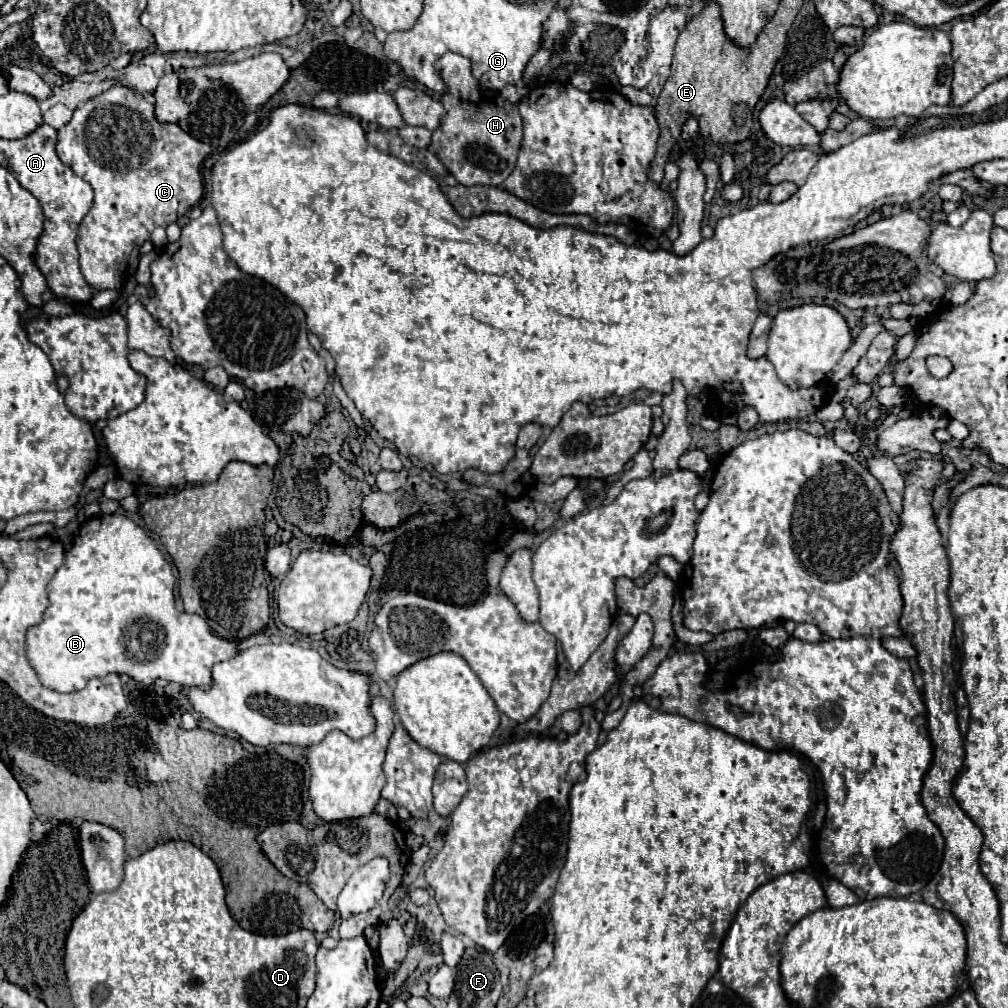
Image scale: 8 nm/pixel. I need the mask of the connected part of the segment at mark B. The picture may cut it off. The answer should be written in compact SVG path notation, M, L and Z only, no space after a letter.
M113 513L105 517L87 519L63 565L47 585L51 607L47 607L43 623L27 629L27 657L35 667L41 683L61 693L83 689L93 677L109 673L129 675L137 683L149 687L157 679L179 685L211 685L211 667L223 659L235 657L235 643L211 633L205 619L199 615L185 615L175 609L175 575L169 561L159 551L153 537L149 537L129 517Z

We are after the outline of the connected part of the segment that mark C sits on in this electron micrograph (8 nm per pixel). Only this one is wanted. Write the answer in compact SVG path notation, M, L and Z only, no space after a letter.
M115 85L75 109L73 119L57 131L57 155L63 165L71 167L73 173L85 179L95 191L93 207L81 221L77 233L81 273L95 291L121 289L133 247L143 245L155 227L175 223L201 199L203 181L199 169L209 153L211 145L191 139L179 125L159 123L153 115L153 105L123 85Z

